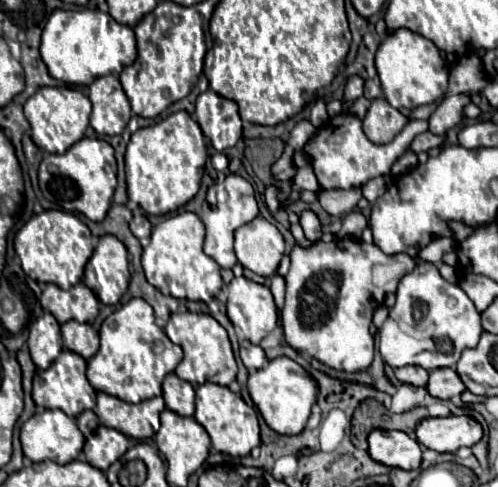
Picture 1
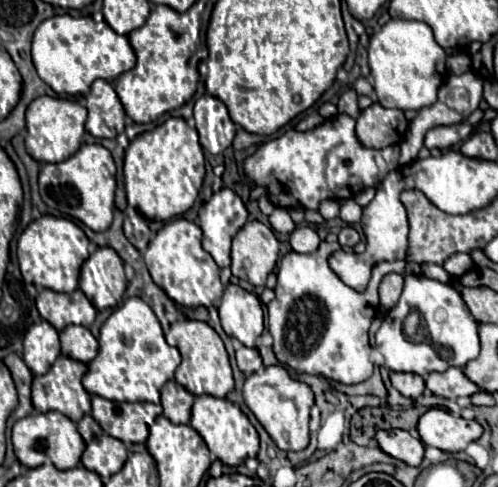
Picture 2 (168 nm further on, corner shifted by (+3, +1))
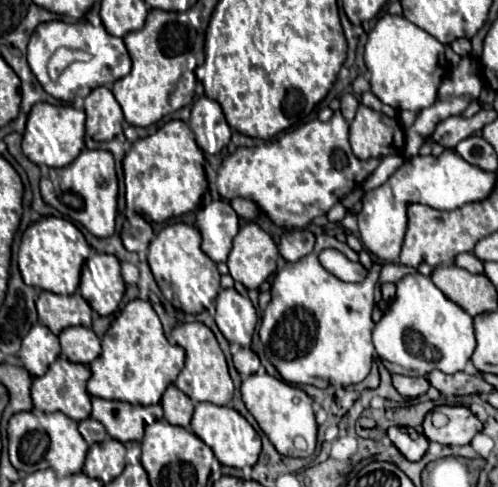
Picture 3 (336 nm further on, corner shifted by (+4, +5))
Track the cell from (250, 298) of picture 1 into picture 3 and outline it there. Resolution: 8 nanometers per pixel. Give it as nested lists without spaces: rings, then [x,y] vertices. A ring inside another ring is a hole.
[[[234,287],[222,289],[216,299],[216,325],[230,343],[250,347],[256,331],[258,315],[252,301],[240,295]]]

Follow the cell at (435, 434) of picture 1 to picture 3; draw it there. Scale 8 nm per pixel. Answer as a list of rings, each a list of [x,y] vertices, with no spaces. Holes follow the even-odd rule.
[[[442,405],[442,407],[438,407],[438,411],[442,411],[448,417],[448,425],[436,429],[432,425],[432,413],[428,413],[424,419],[424,425],[422,425],[428,441],[436,441],[442,445],[468,445],[472,441],[472,437],[482,431],[480,419],[476,415],[472,415],[468,407]]]

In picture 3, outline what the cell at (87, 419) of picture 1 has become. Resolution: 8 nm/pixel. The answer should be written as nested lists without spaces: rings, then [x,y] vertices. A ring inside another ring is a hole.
[[[92,417],[80,421],[80,423],[78,423],[78,429],[80,429],[80,433],[82,433],[82,437],[86,439],[88,445],[92,445],[92,443],[100,443],[100,441],[108,439],[108,433],[106,433],[104,425],[98,423],[98,421],[92,419]]]

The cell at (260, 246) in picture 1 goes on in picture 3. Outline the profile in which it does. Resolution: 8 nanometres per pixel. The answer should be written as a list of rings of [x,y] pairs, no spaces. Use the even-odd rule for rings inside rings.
[[[246,223],[238,231],[232,253],[226,261],[234,281],[240,281],[246,289],[258,289],[276,271],[276,263],[278,247],[256,223]]]

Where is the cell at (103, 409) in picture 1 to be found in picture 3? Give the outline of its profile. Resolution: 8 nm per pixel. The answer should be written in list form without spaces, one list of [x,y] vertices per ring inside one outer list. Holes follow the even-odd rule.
[[[92,397],[91,417],[100,421],[108,435],[120,443],[142,441],[145,427],[163,418],[160,404],[143,406],[132,405],[126,401],[110,401]]]

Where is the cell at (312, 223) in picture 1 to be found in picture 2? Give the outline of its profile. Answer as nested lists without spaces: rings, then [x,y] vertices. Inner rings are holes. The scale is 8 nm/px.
[[[301,225],[291,233],[289,243],[295,253],[313,253],[313,249],[317,249],[319,245],[319,235],[311,227]]]

